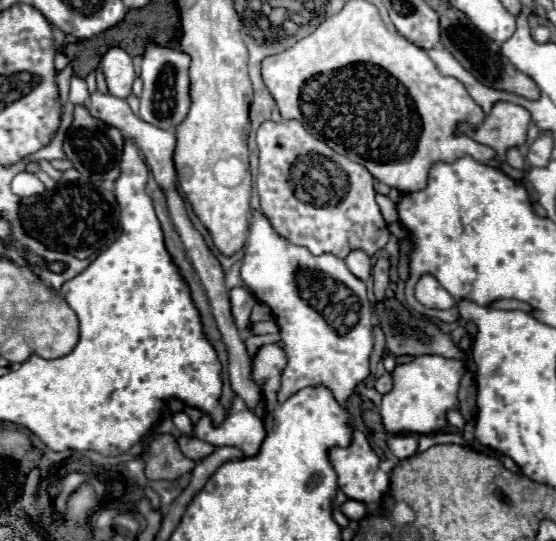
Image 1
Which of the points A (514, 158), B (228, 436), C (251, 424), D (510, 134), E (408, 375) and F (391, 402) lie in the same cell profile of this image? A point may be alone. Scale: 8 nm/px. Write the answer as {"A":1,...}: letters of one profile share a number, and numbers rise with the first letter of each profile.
{"A":1,"B":2,"C":2,"D":3,"E":4,"F":4}

